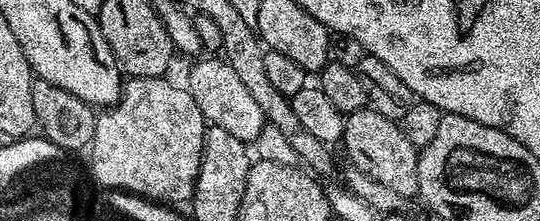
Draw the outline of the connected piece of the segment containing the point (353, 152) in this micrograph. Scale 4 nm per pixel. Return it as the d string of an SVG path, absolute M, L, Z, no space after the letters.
M369 108L347 113L340 142L342 146L346 145L346 154L354 168L363 170L407 200L417 195L420 150L412 144L412 140L408 140L408 136L404 136L401 125L395 119L380 116L380 112Z

